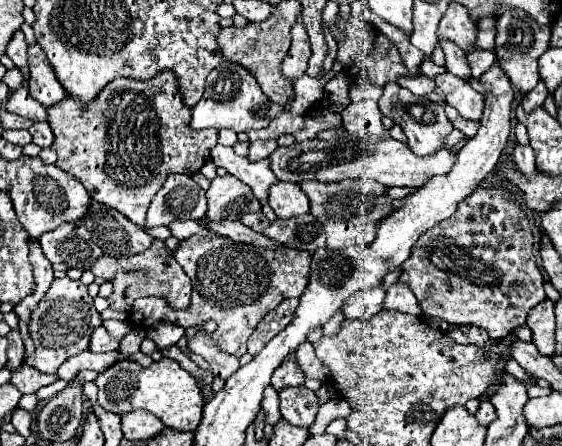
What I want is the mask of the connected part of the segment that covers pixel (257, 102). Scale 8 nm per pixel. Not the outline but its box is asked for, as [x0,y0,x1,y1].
[192,61,282,133]

